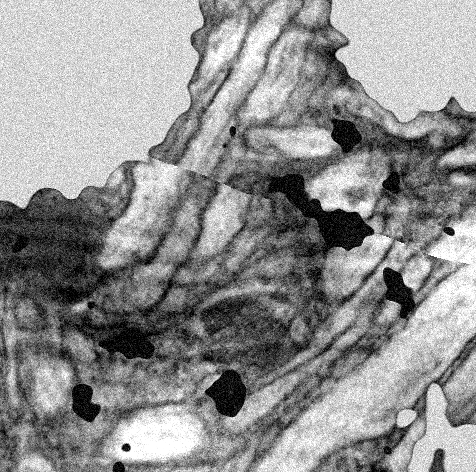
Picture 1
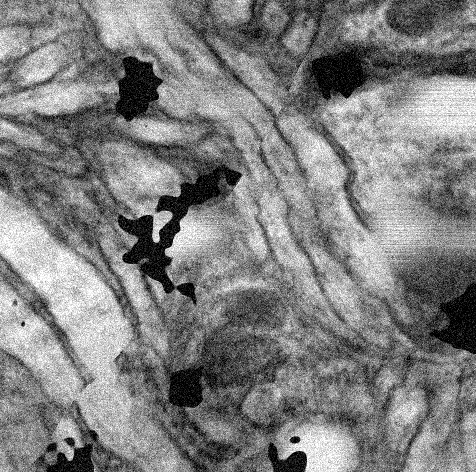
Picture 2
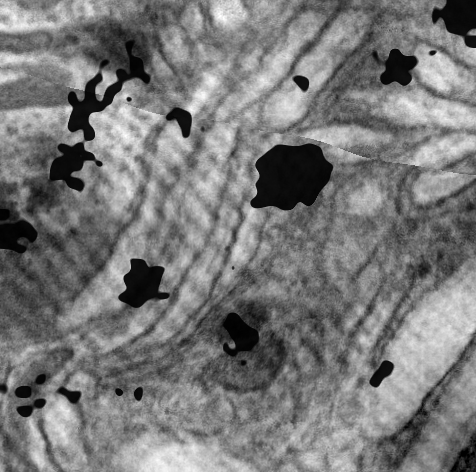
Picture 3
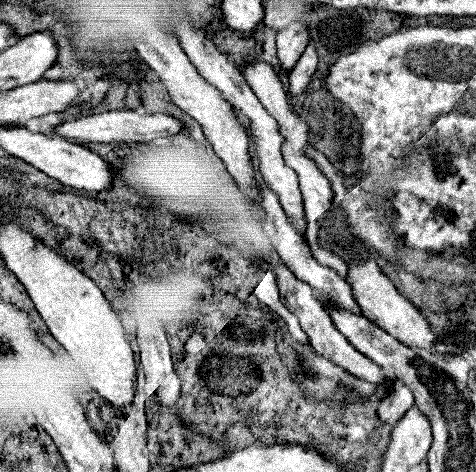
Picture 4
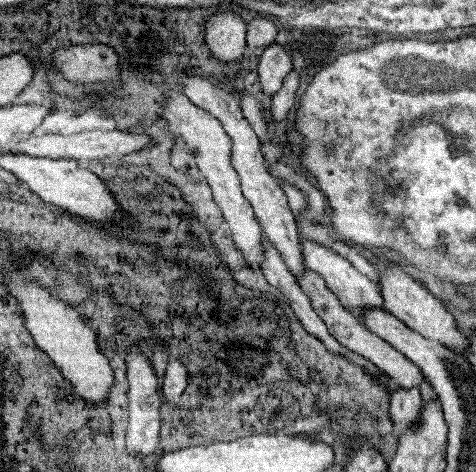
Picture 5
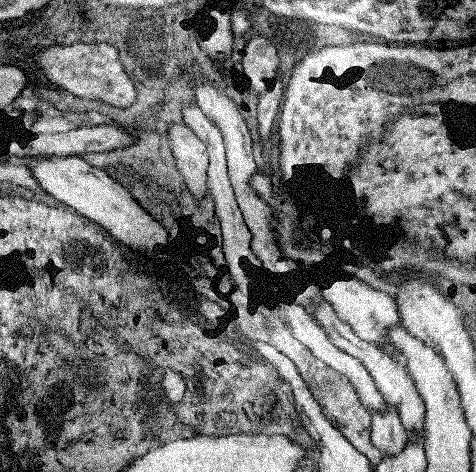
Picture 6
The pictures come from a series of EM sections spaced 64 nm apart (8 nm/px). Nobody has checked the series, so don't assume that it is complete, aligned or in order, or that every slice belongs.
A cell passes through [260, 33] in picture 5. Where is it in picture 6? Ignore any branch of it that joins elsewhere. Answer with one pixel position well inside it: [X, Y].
[239, 20]

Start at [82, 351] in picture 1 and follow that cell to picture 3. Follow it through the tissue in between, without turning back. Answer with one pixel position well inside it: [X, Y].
[82, 385]

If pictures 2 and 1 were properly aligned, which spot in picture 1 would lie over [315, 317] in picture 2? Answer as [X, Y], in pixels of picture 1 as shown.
[172, 322]

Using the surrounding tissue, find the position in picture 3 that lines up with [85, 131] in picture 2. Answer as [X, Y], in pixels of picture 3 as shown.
[377, 144]

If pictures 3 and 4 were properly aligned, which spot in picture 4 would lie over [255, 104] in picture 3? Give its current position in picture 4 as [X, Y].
[221, 92]

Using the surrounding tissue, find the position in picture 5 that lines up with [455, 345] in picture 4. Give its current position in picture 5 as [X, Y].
[469, 328]

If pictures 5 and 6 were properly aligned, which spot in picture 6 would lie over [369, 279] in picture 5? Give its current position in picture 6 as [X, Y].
[374, 281]

